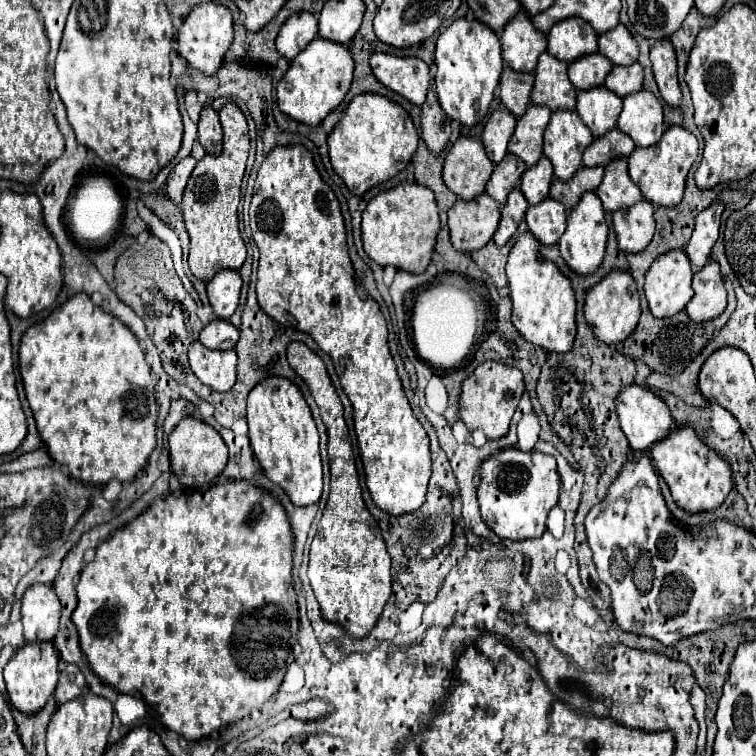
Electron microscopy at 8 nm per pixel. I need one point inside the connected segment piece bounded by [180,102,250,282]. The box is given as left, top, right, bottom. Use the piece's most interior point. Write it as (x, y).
(212, 194)

